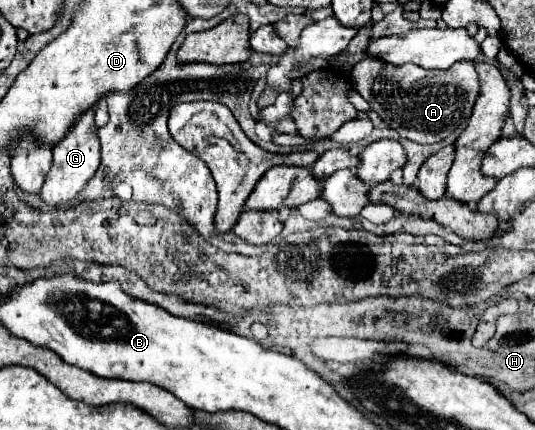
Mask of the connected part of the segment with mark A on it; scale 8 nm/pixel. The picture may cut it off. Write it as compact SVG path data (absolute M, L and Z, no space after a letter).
M368 55L352 67L352 83L354 89L370 103L372 111L382 117L382 121L386 121L402 137L416 143L436 143L448 137L470 117L480 91L480 79L474 63L470 61L462 61L446 71L440 71L422 69L410 63L392 65Z

